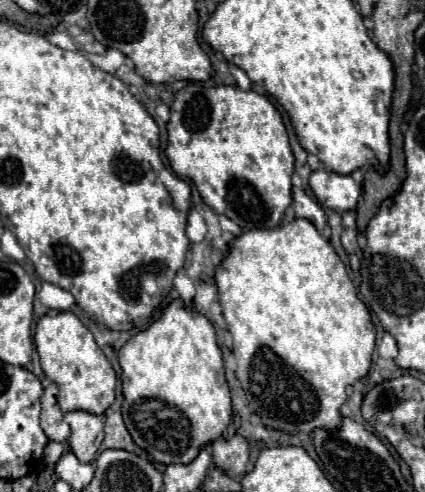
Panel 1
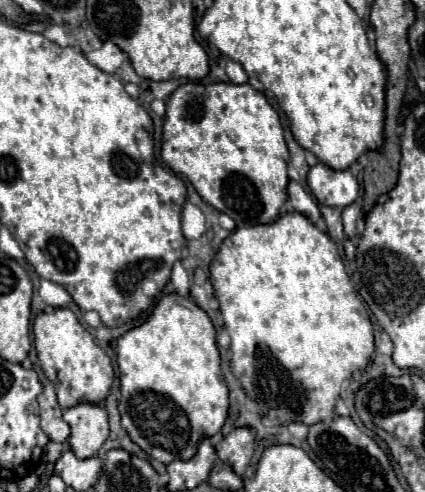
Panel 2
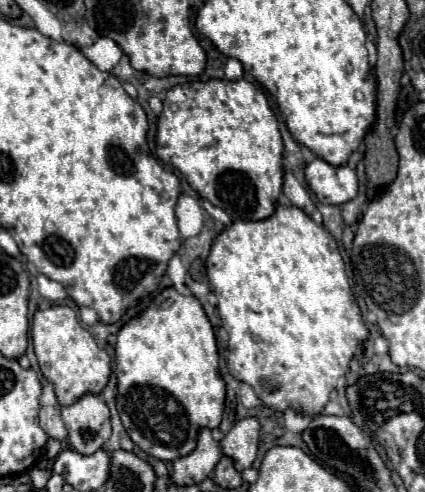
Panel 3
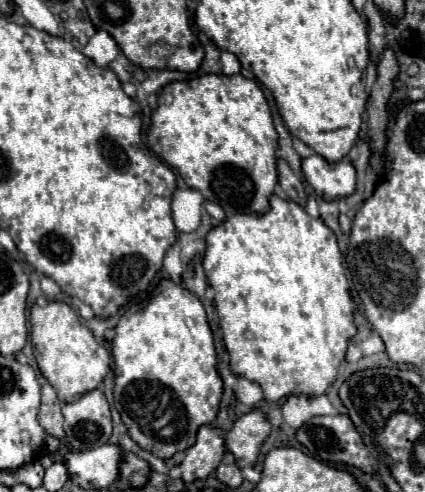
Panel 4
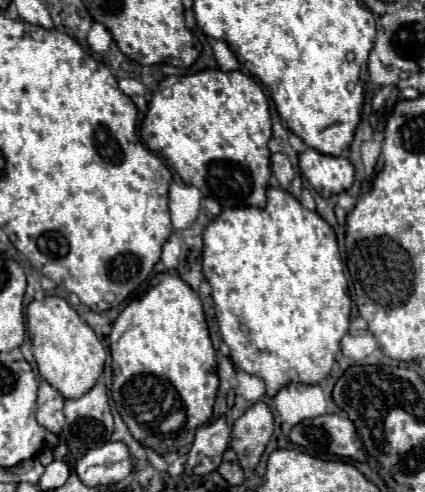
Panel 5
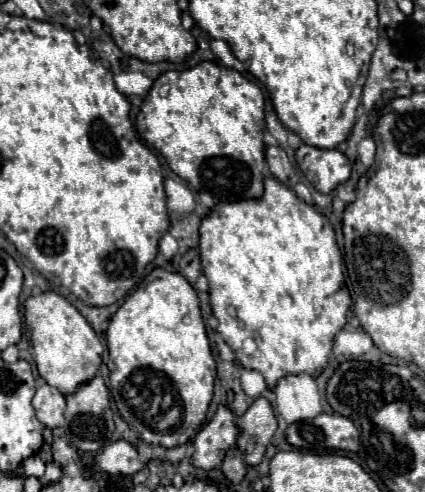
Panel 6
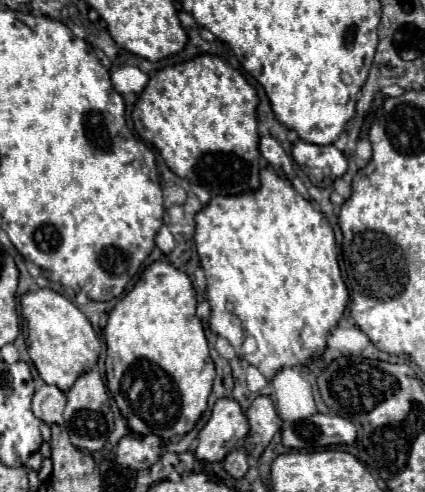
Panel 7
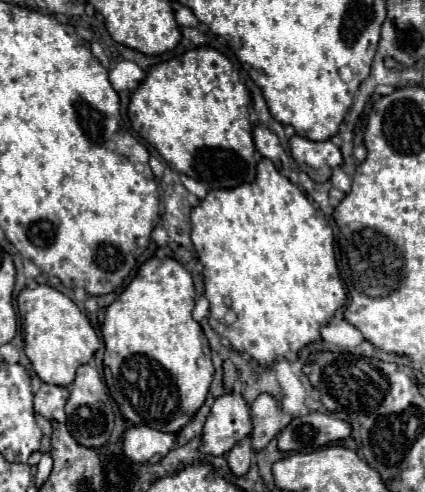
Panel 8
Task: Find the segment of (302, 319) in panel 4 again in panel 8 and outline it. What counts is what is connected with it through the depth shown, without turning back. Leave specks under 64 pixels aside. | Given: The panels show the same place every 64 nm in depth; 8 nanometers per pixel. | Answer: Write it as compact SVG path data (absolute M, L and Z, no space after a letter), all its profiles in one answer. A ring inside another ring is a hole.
M268 158L260 160L258 176L252 184L208 192L192 210L192 242L204 266L204 288L210 300L208 322L212 330L228 338L236 352L248 354L264 368L286 358L288 352L300 352L310 342L318 342L320 328L346 302L334 258L334 234L326 216Z

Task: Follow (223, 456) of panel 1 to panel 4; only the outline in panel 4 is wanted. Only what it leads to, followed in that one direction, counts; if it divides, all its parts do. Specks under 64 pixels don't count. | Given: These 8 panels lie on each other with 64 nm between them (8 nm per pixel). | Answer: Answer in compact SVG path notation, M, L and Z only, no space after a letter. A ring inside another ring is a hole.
M252 410L234 422L224 438L224 446L234 454L240 468L254 466L260 446L270 434L270 422L260 410Z

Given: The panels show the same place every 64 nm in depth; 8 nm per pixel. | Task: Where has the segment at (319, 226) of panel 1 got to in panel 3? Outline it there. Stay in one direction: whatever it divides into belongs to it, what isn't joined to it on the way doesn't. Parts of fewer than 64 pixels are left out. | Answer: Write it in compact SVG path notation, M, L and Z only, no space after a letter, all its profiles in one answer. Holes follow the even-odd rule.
M286 172L286 176L284 176L284 190L282 192L290 200L292 206L296 206L296 208L304 210L308 216L312 216L312 212L314 212L316 206L314 206L312 198L310 198L308 190L294 178L292 172Z

